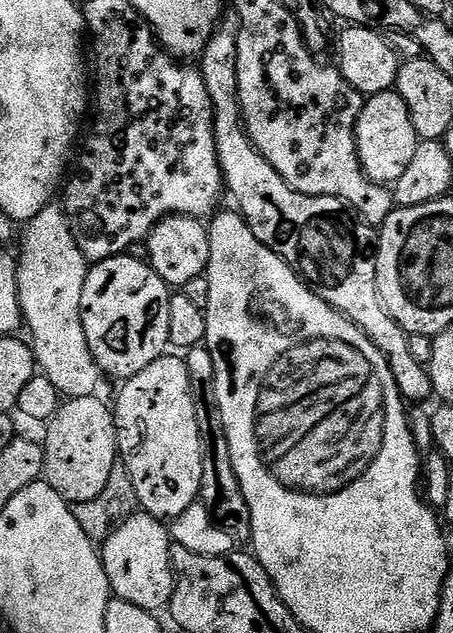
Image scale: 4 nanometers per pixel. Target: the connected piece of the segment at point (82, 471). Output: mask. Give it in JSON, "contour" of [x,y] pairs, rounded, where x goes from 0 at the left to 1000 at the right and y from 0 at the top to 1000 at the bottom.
{"contour":[[[216,626],[161,627],[141,632],[102,673],[104,692],[93,692],[95,754],[106,766],[126,776],[152,795],[214,788],[223,776],[232,776],[232,763],[241,763],[241,744],[258,733],[263,695],[254,690],[254,656]]]}

